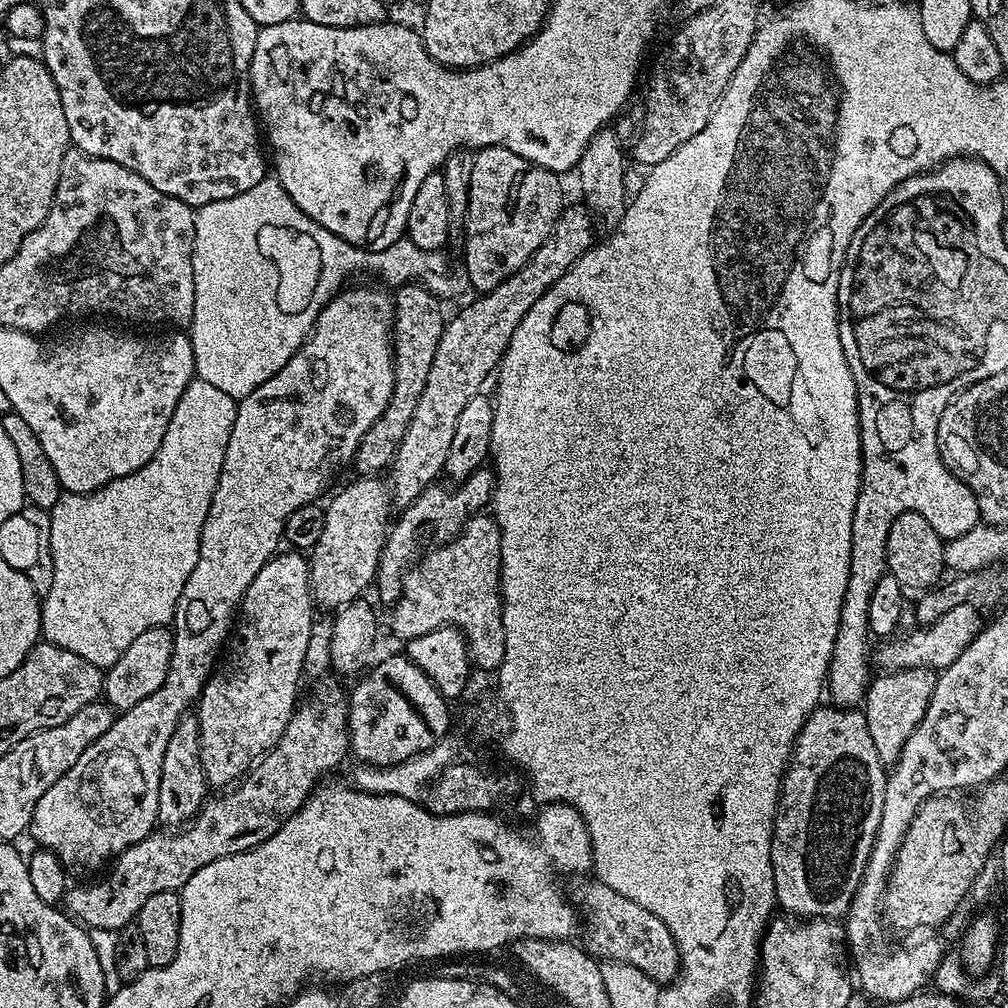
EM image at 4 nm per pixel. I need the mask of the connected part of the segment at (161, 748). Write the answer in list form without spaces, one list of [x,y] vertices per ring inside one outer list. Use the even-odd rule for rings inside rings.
[[[380,287],[381,289],[347,288],[337,291],[336,295],[329,300],[328,305],[320,311],[311,334],[305,338],[303,346],[290,358],[290,362],[286,362],[286,366],[282,366],[282,370],[278,370],[278,374],[274,374],[274,378],[266,378],[266,382],[262,382],[262,386],[258,386],[258,390],[246,394],[246,398],[242,398],[237,403],[234,430],[230,430],[230,442],[226,442],[226,458],[222,458],[222,474],[218,478],[218,486],[214,490],[214,498],[210,502],[206,522],[202,522],[198,563],[194,566],[194,571],[190,573],[190,578],[186,578],[186,586],[182,586],[182,594],[178,594],[178,606],[176,607],[174,631],[172,632],[172,657],[170,658],[170,670],[166,674],[166,682],[161,688],[154,690],[154,694],[150,694],[150,698],[142,698],[142,702],[138,702],[138,706],[119,713],[113,719],[110,730],[106,730],[106,734],[102,734],[102,738],[98,738],[90,746],[86,746],[86,750],[82,750],[82,758],[78,758],[78,762],[74,762],[74,766],[70,766],[70,770],[66,770],[66,774],[62,774],[62,778],[58,778],[58,782],[54,782],[54,786],[50,786],[50,790],[46,790],[46,794],[42,794],[42,798],[38,798],[38,806],[34,806],[30,836],[37,840],[35,843],[39,847],[49,848],[64,863],[65,868],[69,870],[96,868],[99,864],[104,863],[107,865],[109,861],[119,856],[130,846],[134,846],[138,842],[145,840],[147,836],[152,835],[158,824],[158,782],[160,781],[162,757],[166,755],[166,742],[170,742],[170,734],[174,734],[181,716],[189,711],[193,702],[199,701],[200,691],[203,690],[204,683],[207,682],[213,668],[216,667],[218,657],[221,655],[222,649],[233,631],[240,603],[244,601],[244,595],[250,586],[250,582],[254,582],[254,578],[258,578],[258,570],[262,570],[262,566],[266,566],[266,562],[277,555],[278,549],[281,547],[279,544],[282,544],[284,526],[290,518],[290,514],[294,510],[298,510],[298,506],[306,506],[321,499],[319,496],[327,490],[328,483],[336,476],[336,471],[343,464],[351,465],[353,463],[356,451],[366,434],[366,430],[370,430],[370,426],[374,424],[382,414],[382,410],[388,405],[392,387],[394,386],[394,362],[392,361],[394,355],[392,351],[392,341],[394,339],[393,297],[389,293],[387,296],[383,292],[383,290],[385,291],[383,287]]]

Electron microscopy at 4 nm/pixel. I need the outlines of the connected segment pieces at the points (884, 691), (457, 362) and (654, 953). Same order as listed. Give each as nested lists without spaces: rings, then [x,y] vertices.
[[[907,668],[897,672],[884,672],[869,683],[868,693],[862,701],[862,711],[866,718],[866,726],[870,729],[870,739],[874,742],[875,749],[878,750],[878,758],[886,766],[896,763],[896,759],[902,754],[902,746],[906,746],[906,738],[910,738],[918,722],[922,722],[926,714],[926,706],[934,694],[936,677],[937,673],[931,668]]]
[[[583,202],[565,203],[560,216],[554,222],[552,232],[530,254],[530,258],[510,278],[506,278],[494,290],[477,295],[456,317],[449,319],[442,330],[442,338],[434,354],[434,366],[430,366],[430,374],[426,374],[426,387],[422,389],[422,398],[418,398],[418,406],[414,406],[414,418],[410,418],[410,426],[406,426],[406,436],[392,459],[390,473],[391,499],[400,506],[413,504],[427,488],[437,483],[443,473],[446,454],[450,454],[450,442],[454,439],[454,429],[458,418],[470,398],[481,395],[484,383],[499,369],[500,360],[504,357],[510,338],[514,338],[514,330],[518,330],[518,322],[586,254],[594,243],[592,237],[594,217]]]
[[[595,878],[582,881],[570,892],[570,900],[582,921],[582,944],[588,955],[601,961],[629,963],[660,986],[681,975],[682,958],[674,942],[675,934],[666,926],[666,922],[662,922],[662,918],[658,918],[658,914],[650,914],[646,906],[630,902],[630,898],[618,894],[618,890],[610,890],[610,886]]]

